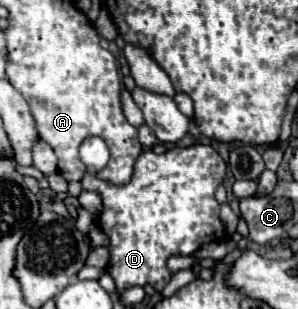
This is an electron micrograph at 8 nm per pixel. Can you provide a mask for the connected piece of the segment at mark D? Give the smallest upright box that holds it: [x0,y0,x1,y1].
[79,138,226,293]

